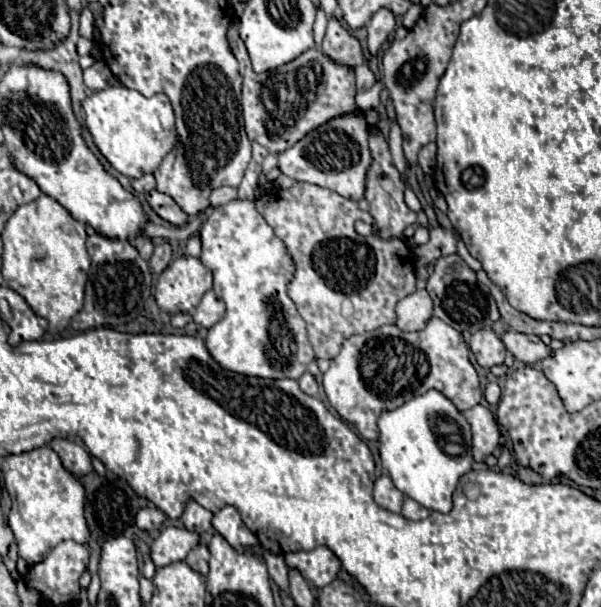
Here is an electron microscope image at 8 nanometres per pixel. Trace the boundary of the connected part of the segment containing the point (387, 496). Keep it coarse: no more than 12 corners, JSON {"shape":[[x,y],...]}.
{"shape":[[388,476],[374,482],[374,502],[400,512],[404,494]]}

